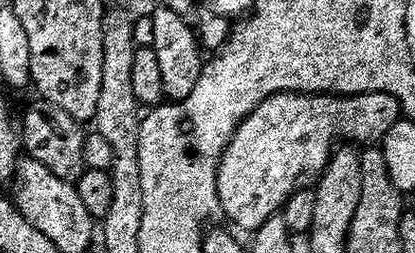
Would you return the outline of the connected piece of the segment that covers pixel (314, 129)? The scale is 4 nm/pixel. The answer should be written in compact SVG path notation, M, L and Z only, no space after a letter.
M276 92L263 98L241 119L217 164L217 193L224 219L246 230L263 226L269 216L280 213L287 197L298 187L300 176L325 169L337 136L360 146L380 142L399 119L399 102L382 92L356 92L353 96Z

